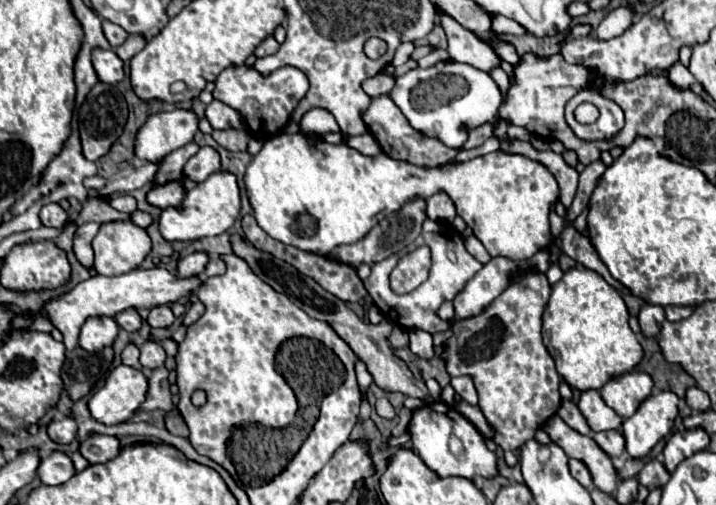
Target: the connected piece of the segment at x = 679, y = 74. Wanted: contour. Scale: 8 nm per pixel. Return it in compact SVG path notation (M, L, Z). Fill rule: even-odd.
M677 61L677 63L673 63L673 65L669 67L667 77L671 79L671 83L675 83L675 85L679 85L679 87L685 87L685 89L689 89L689 87L695 83L693 73L691 73L681 61Z

